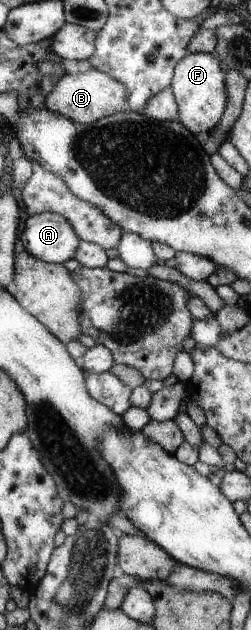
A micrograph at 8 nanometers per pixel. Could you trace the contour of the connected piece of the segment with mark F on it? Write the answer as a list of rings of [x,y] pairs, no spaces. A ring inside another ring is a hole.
[[[188,53],[178,62],[174,79],[169,90],[175,94],[179,111],[178,121],[192,134],[215,131],[226,114],[226,92],[224,90],[224,72],[218,58],[205,53]]]

